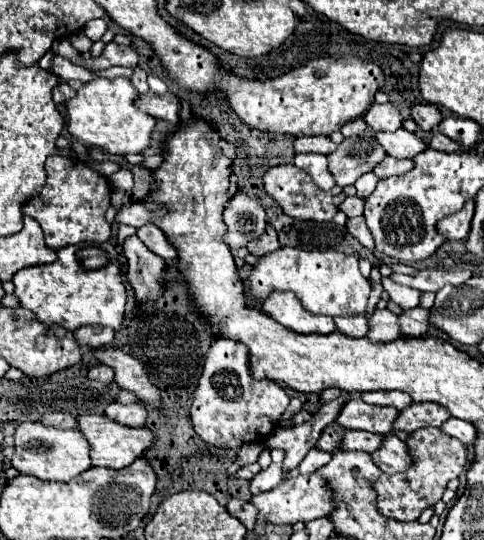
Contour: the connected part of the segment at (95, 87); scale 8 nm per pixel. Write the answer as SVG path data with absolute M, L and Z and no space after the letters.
M96 78L94 82L84 84L76 92L76 98L66 104L68 132L82 144L102 148L104 152L116 156L142 154L150 146L156 120L150 114L138 110L134 104L136 100L138 92L128 78Z

